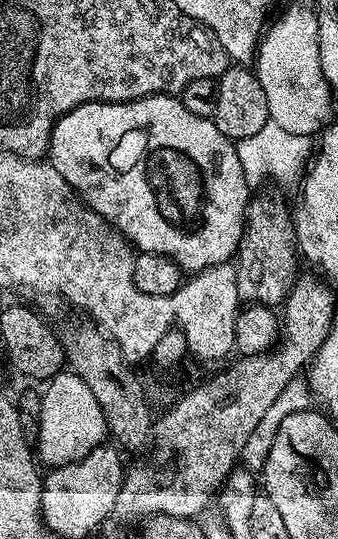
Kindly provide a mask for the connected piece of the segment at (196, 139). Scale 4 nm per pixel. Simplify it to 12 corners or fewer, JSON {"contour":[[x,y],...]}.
{"contour":[[180,97],[88,102],[47,161],[142,254],[236,255],[234,139]]}

